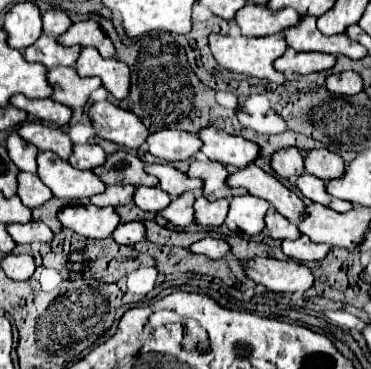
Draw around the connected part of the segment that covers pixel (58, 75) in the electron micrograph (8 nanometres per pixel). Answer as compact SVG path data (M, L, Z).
M75 68L49 70L49 84L53 86L53 100L69 108L81 108L87 104L89 94L101 86L99 78L81 78Z

